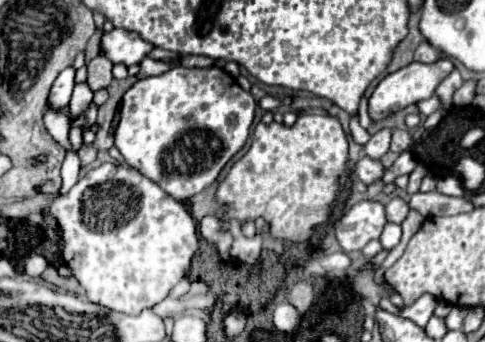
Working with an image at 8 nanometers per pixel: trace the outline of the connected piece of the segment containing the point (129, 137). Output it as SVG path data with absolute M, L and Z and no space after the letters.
M174 66L160 76L146 76L136 80L124 92L120 102L120 122L114 130L114 146L120 150L128 166L140 170L172 198L186 202L194 194L214 184L222 168L242 150L242 146L250 138L254 112L256 100L252 92L244 90L222 68Z

